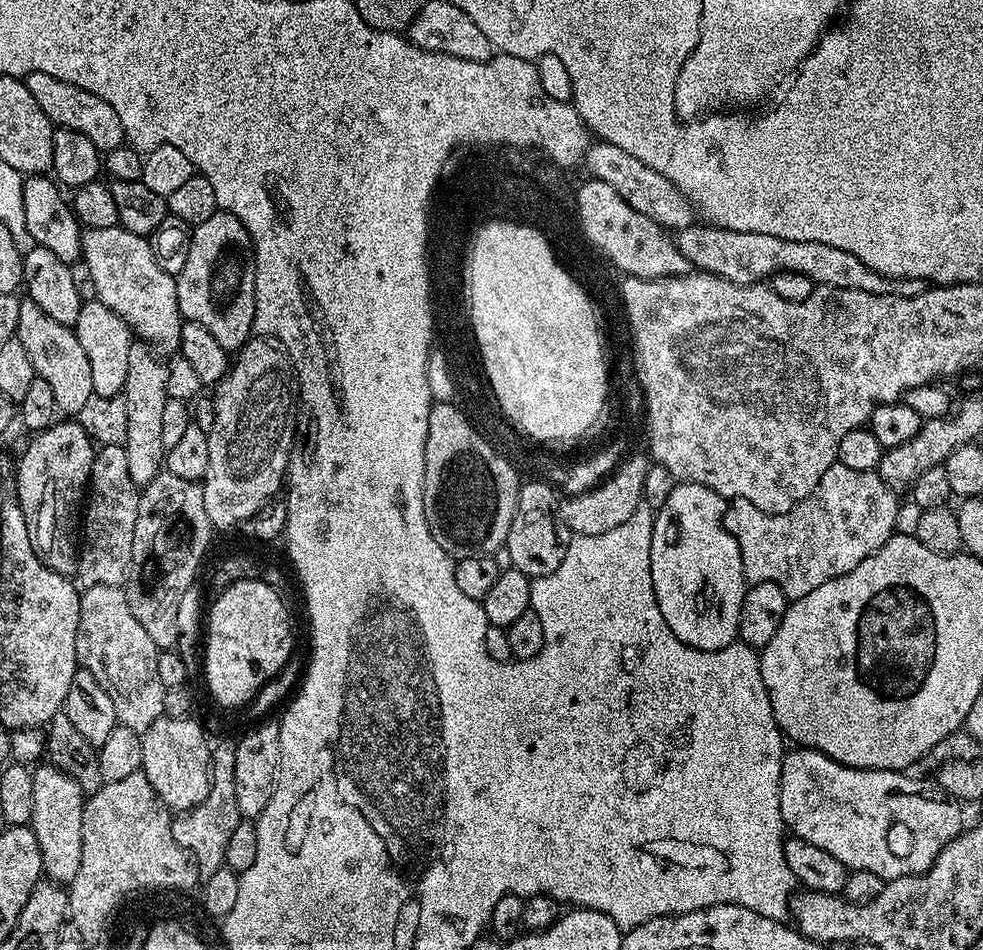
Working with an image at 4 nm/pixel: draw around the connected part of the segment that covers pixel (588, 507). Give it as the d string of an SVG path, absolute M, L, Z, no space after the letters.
M636 456L633 460L624 458L595 487L585 492L565 495L558 504L558 516L563 527L578 536L593 536L606 534L606 530L614 530L614 526L622 526L622 522L626 522L626 518L638 510L644 499L646 470L650 466L649 457L644 456Z

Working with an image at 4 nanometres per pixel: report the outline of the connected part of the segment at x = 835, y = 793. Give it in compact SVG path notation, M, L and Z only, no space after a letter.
M793 747L784 753L780 775L784 827L791 835L818 846L818 850L834 854L834 858L851 871L870 870L870 874L878 874L886 882L903 876L916 876L926 871L940 851L960 835L965 827L960 817L961 805L948 798L935 800L916 792L892 792L892 780L893 773L883 768L851 768L813 748Z

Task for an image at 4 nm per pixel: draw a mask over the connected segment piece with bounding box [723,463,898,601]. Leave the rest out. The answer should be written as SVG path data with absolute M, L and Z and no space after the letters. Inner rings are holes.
M835 463L822 474L824 488L832 488L832 500L836 500L836 512L840 512L840 504L844 504L844 532L836 536L836 532L828 532L828 516L791 516L788 512L770 514L758 510L754 502L746 502L746 498L731 501L724 509L724 525L726 530L738 542L740 561L744 571L745 581L749 585L758 582L774 582L782 594L786 594L789 601L802 598L802 594L810 594L822 582L830 582L830 578L838 578L846 574L844 568L854 570L858 562L870 558L897 531L896 528L896 500L897 493L890 491L886 482L882 482L879 471L850 470L850 466ZM836 540L844 540L844 560L828 560L832 552L836 552Z

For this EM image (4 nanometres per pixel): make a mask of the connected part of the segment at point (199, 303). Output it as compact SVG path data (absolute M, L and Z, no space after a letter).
M217 210L212 217L193 227L190 255L176 278L181 317L187 323L206 326L214 339L229 350L238 350L253 335L256 265L252 239L234 214Z

